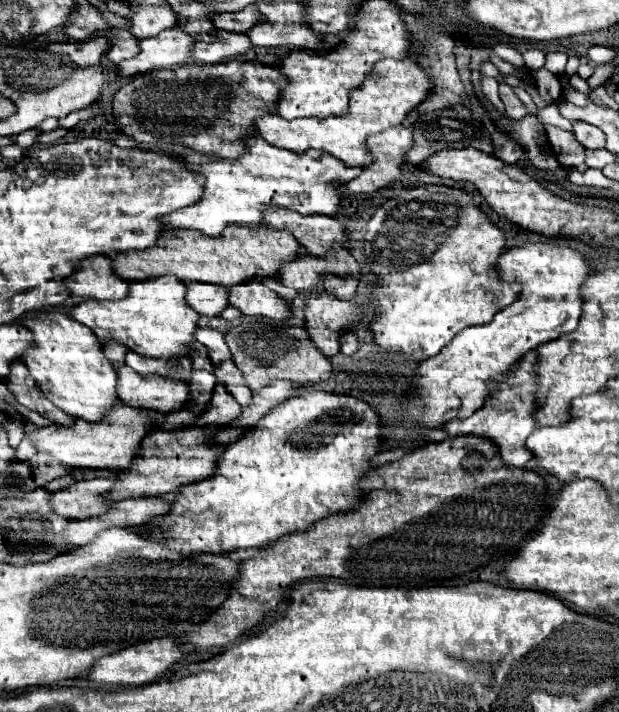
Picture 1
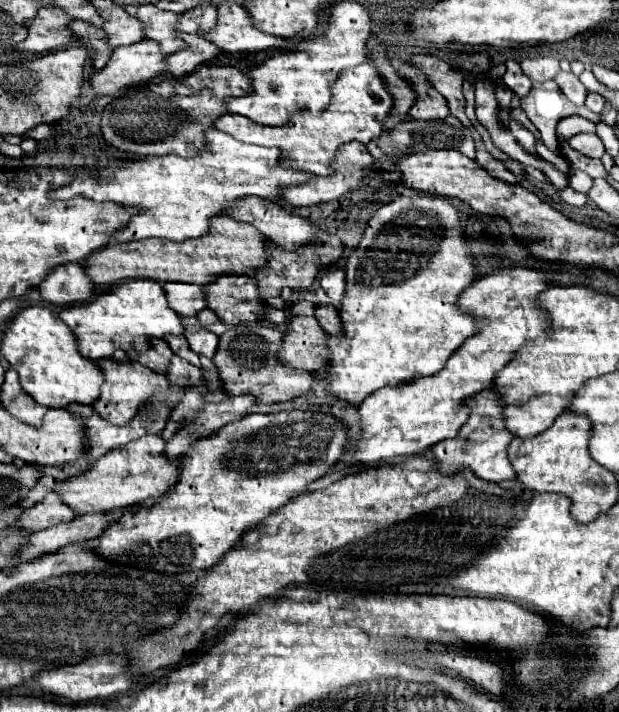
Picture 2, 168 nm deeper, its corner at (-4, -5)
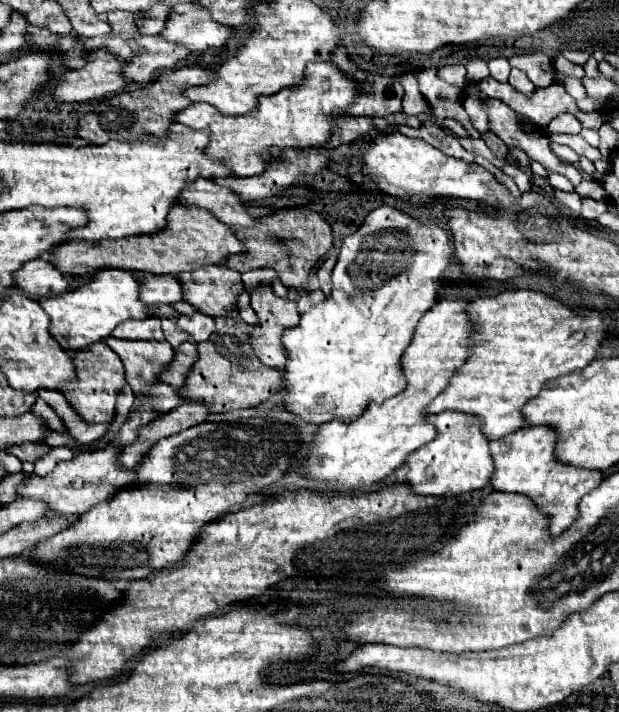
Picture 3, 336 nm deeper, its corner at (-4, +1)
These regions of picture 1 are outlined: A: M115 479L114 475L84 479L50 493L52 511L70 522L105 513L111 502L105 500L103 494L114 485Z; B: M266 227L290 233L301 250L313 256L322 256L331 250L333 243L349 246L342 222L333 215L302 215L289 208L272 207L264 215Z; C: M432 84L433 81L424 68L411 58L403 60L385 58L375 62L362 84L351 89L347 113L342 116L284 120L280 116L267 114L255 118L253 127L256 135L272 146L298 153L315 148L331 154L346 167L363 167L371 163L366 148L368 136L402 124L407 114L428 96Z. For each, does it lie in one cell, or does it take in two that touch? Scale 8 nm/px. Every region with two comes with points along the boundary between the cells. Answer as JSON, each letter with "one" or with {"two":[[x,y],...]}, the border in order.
{"A":"one","B":"one","C":"one"}

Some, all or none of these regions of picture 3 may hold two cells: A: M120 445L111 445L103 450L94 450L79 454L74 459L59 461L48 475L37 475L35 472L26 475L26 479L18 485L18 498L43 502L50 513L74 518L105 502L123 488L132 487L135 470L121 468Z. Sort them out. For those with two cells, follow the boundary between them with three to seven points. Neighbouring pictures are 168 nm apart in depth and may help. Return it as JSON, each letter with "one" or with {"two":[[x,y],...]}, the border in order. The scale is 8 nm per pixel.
{"A":"one"}

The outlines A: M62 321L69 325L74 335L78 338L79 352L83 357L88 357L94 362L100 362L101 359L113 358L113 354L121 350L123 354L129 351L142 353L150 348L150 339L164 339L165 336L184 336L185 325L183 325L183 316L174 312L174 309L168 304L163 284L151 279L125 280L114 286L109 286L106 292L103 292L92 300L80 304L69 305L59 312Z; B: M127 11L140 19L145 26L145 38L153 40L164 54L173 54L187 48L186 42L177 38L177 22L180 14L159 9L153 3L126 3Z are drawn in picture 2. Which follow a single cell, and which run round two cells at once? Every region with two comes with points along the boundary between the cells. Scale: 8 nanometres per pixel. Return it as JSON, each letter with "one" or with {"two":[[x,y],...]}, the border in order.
{"A":"one","B":"one"}

